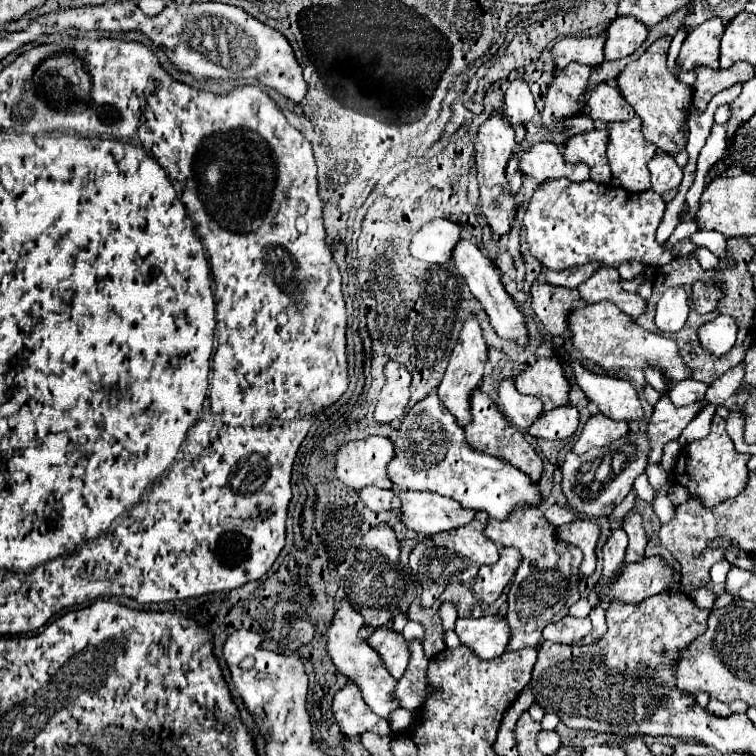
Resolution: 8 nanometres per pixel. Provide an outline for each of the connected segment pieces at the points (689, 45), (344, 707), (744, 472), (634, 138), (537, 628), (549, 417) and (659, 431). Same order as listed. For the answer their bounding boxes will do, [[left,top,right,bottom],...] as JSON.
[[677,18,723,70],[333,682,391,738],[673,414,749,508],[607,116,657,192],[485,506,583,650],[529,406,579,440],[649,396,707,464]]

